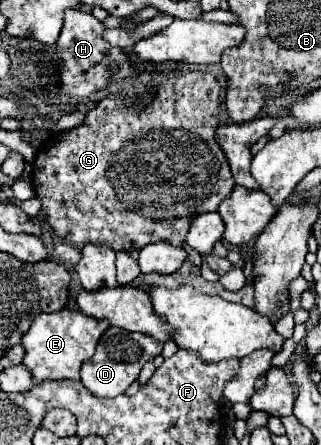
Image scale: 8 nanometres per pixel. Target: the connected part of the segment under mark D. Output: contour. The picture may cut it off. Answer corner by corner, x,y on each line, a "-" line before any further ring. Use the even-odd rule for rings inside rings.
109,327
107,333
101,337
95,355
87,363
83,363
81,383
95,397
117,397
125,393
125,389
139,377
139,371
147,361
153,361
157,355
161,355
161,349
163,343
151,339
149,335
129,333
119,327

